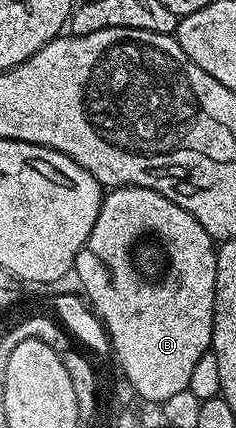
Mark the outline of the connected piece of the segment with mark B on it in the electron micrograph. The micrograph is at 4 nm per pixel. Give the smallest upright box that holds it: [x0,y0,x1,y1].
[74,186,215,401]

